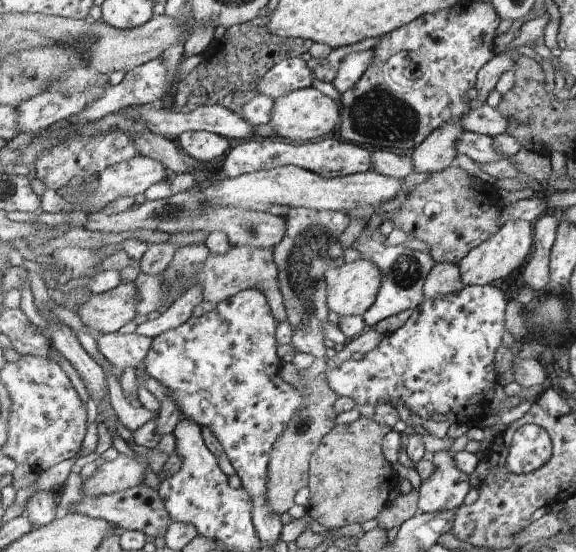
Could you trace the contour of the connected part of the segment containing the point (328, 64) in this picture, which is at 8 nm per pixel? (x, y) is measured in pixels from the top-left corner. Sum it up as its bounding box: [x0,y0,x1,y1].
[313,38,380,84]

